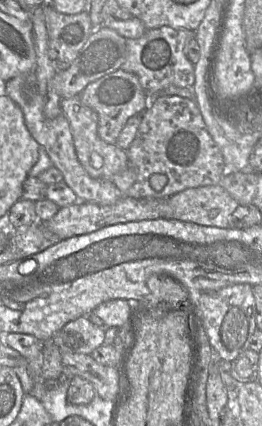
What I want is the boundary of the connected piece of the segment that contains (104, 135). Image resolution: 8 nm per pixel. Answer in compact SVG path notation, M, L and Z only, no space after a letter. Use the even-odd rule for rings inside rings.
M121 68L88 84L79 96L83 105L96 112L98 136L109 144L117 143L117 139L128 119L145 111L149 102L149 96L142 88L138 77Z

